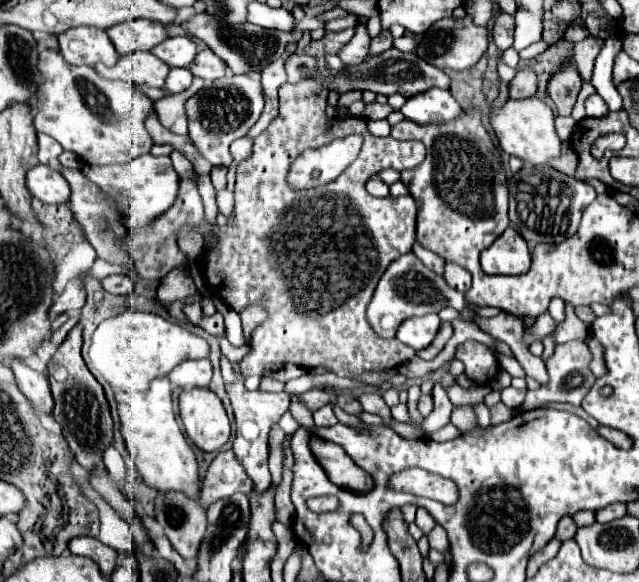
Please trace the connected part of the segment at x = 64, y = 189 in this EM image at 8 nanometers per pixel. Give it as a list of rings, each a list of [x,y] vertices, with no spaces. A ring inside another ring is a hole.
[[[38,164],[26,174],[26,186],[44,204],[64,204],[70,198],[70,186],[64,176],[46,164]]]

